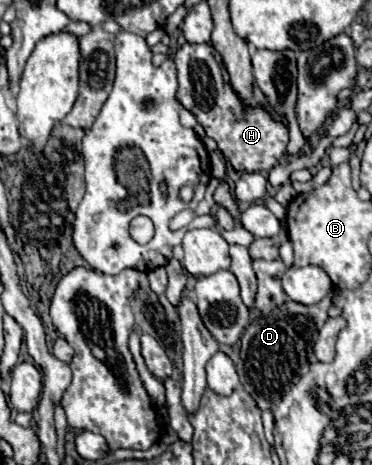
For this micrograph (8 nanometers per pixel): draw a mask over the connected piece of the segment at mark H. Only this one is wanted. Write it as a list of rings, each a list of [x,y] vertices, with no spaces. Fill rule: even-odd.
[[[184,44],[180,50],[176,50],[176,54],[174,54],[174,62],[176,62],[176,70],[178,70],[178,84],[180,84],[178,94],[176,94],[178,102],[180,102],[186,110],[190,110],[190,112],[196,116],[196,120],[204,126],[206,134],[208,134],[208,136],[212,136],[212,138],[216,140],[218,150],[228,158],[228,162],[234,166],[234,170],[238,170],[238,172],[270,172],[274,166],[278,166],[278,164],[282,162],[282,158],[284,158],[284,154],[286,154],[286,144],[288,144],[288,128],[286,128],[282,122],[272,120],[272,118],[270,118],[270,114],[268,114],[266,110],[262,110],[262,108],[248,108],[248,110],[244,110],[244,106],[240,104],[240,100],[238,100],[236,92],[232,92],[230,84],[224,80],[224,76],[222,76],[222,68],[220,68],[220,64],[216,62],[214,48],[212,48],[210,44]]]

